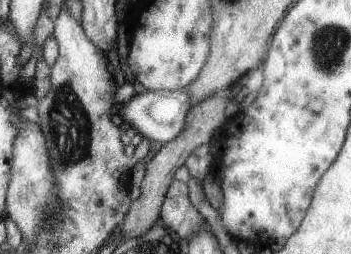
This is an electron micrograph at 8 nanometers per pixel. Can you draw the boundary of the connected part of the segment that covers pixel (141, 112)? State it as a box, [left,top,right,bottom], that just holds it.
[117,88,190,144]

